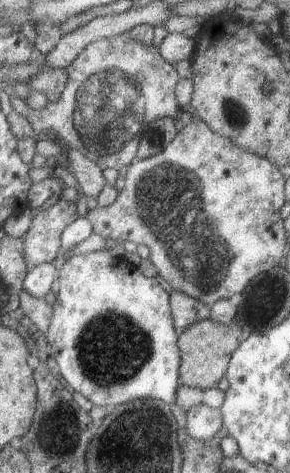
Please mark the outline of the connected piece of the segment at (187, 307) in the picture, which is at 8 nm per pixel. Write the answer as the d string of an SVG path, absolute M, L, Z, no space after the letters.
M174 290L169 293L169 307L172 325L178 332L209 317L209 307Z

